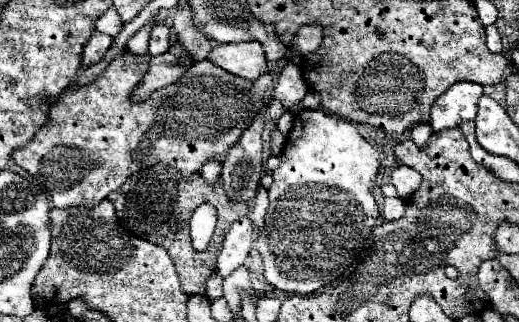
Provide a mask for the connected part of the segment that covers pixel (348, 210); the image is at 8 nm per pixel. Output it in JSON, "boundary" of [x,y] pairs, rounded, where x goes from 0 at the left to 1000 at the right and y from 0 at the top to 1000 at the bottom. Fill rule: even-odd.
{"boundary":[[[584,339],[568,357],[565,401],[541,475],[541,512],[530,531],[526,575],[518,587],[511,699],[495,736],[507,854],[526,891],[568,916],[599,916],[688,823],[703,748],[734,674],[730,637],[719,612],[730,512],[730,469],[692,419],[684,382],[634,357],[622,339]],[[611,711],[626,711],[626,730],[615,730]]]}

